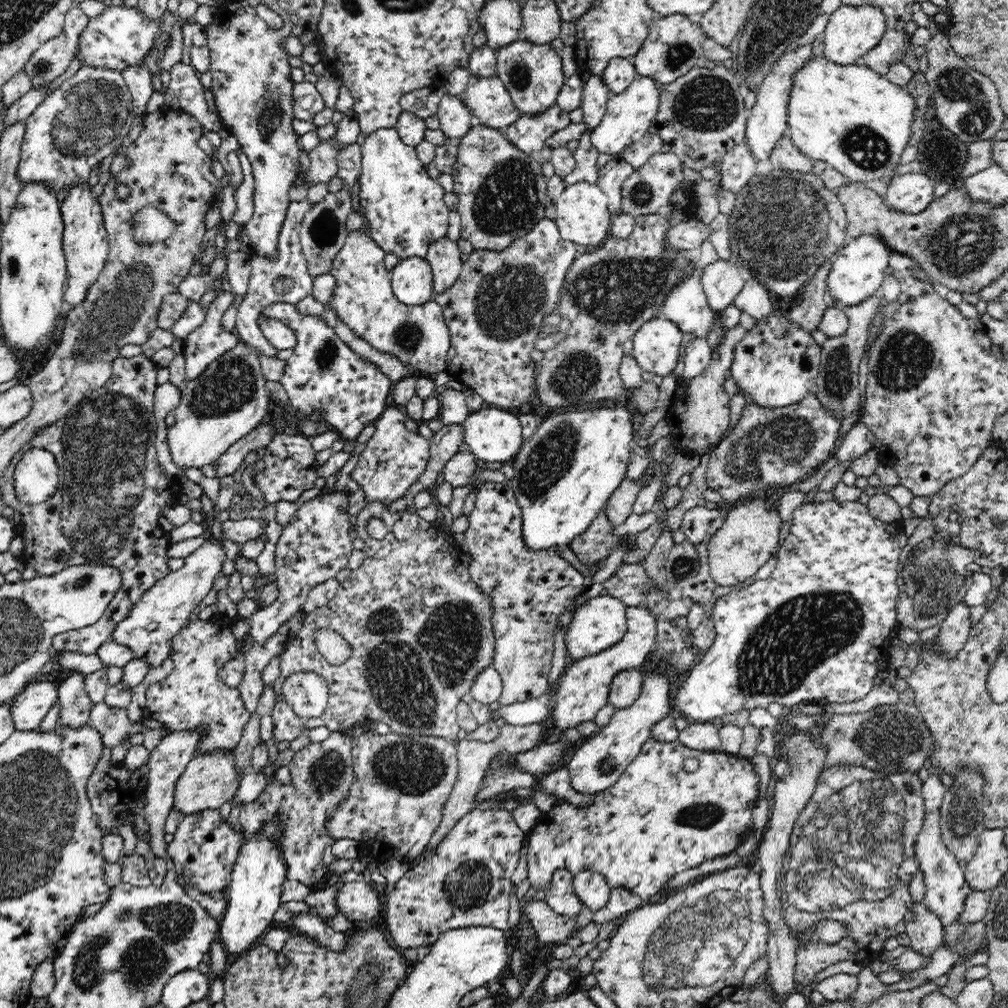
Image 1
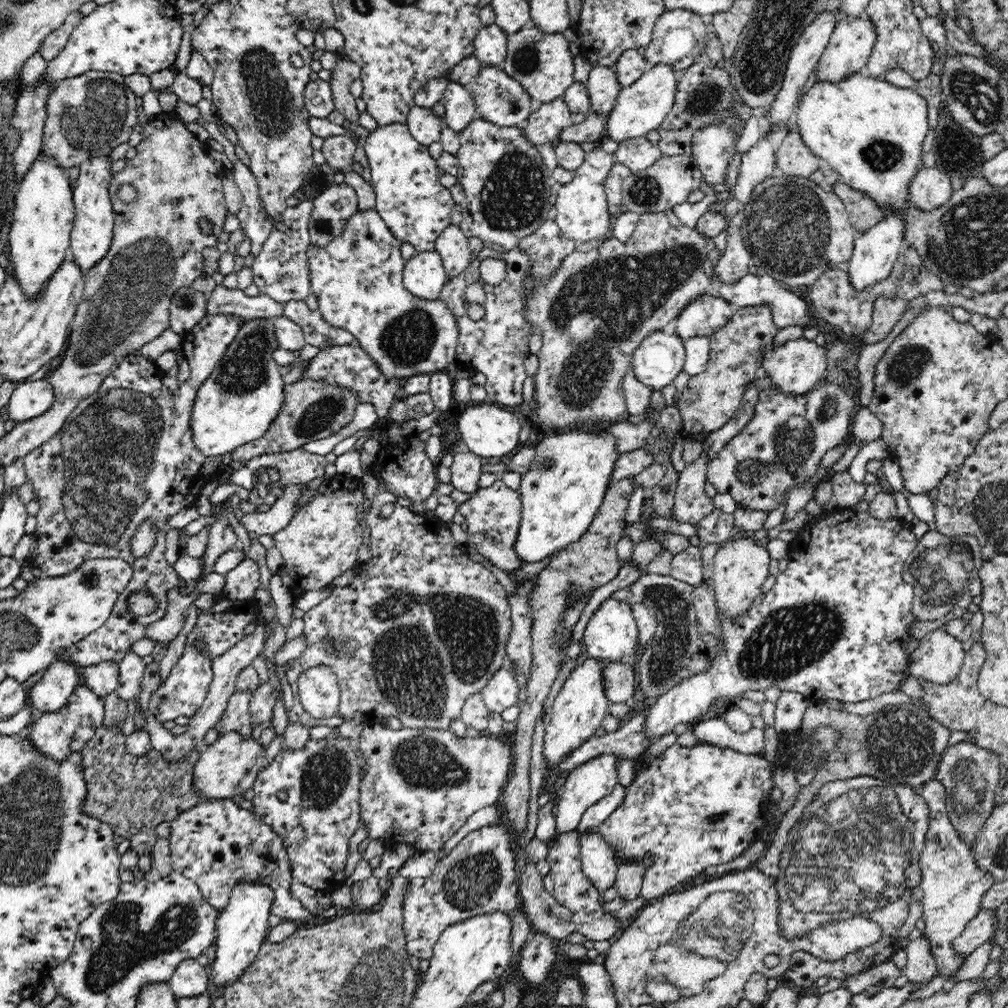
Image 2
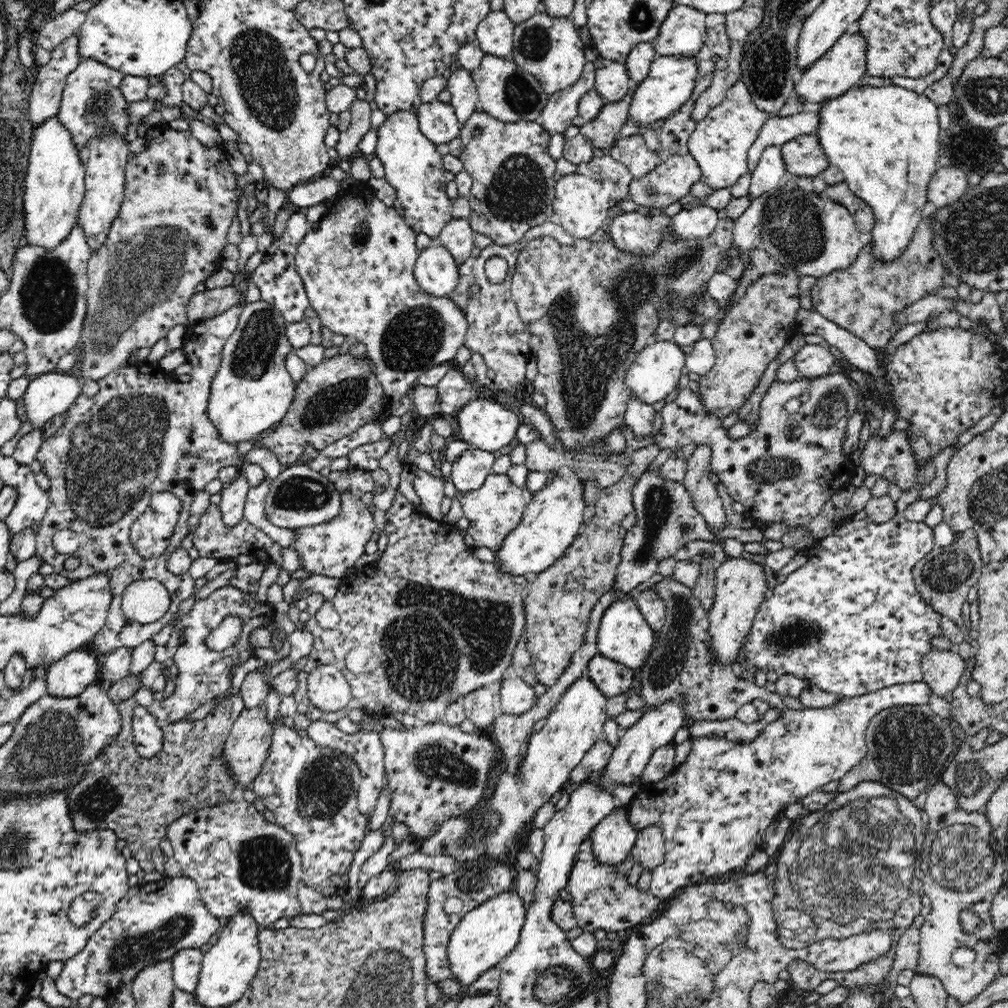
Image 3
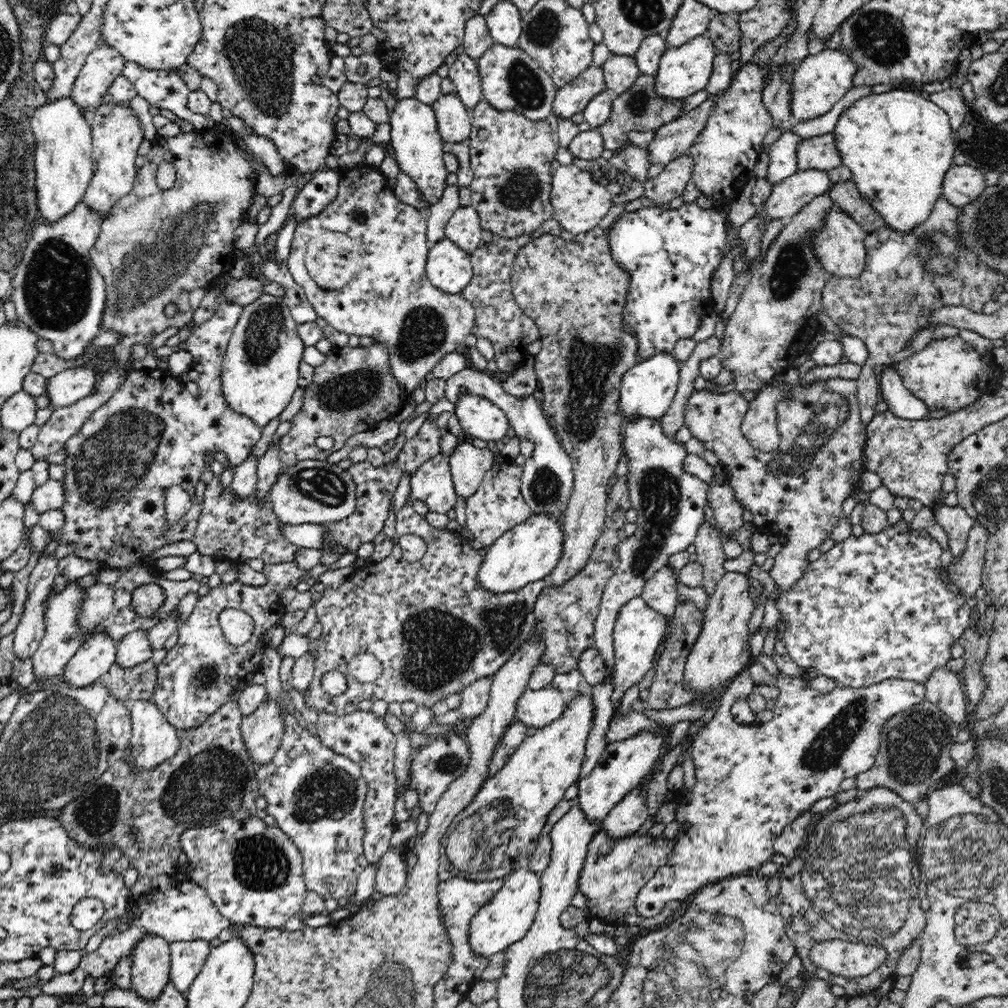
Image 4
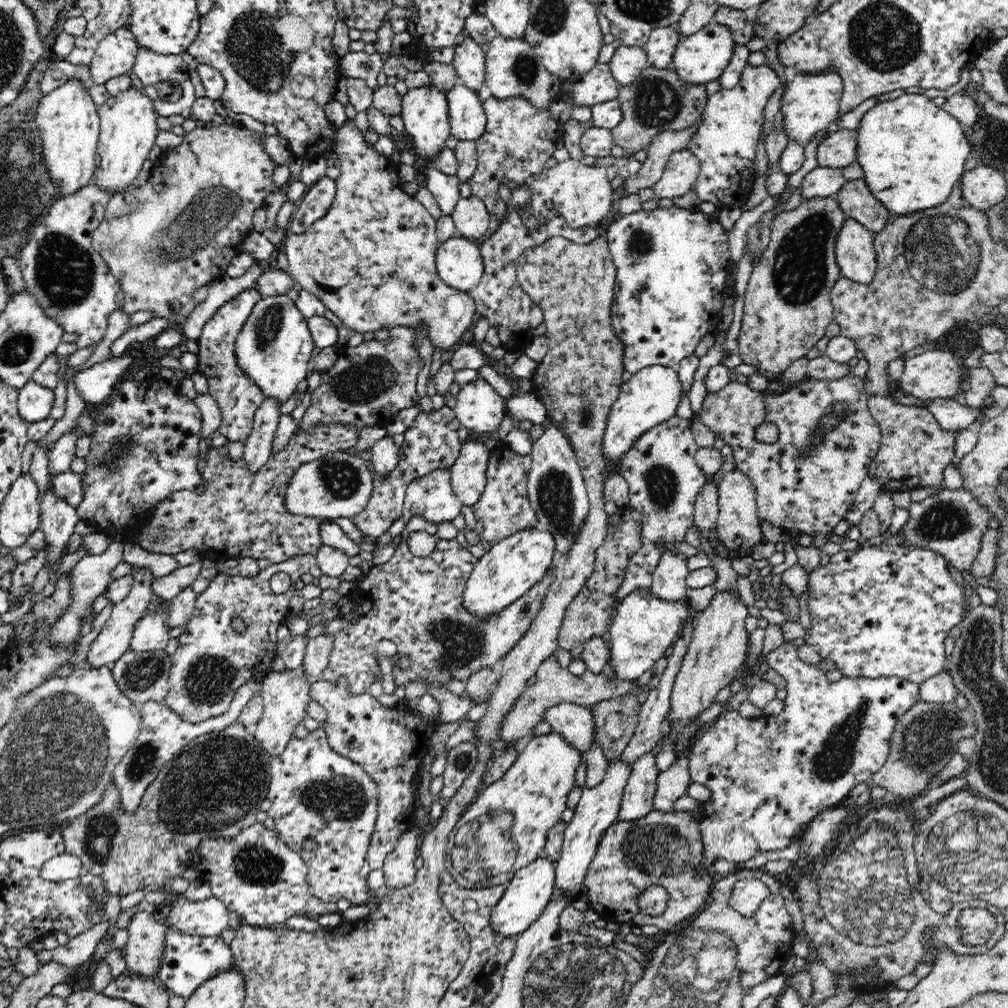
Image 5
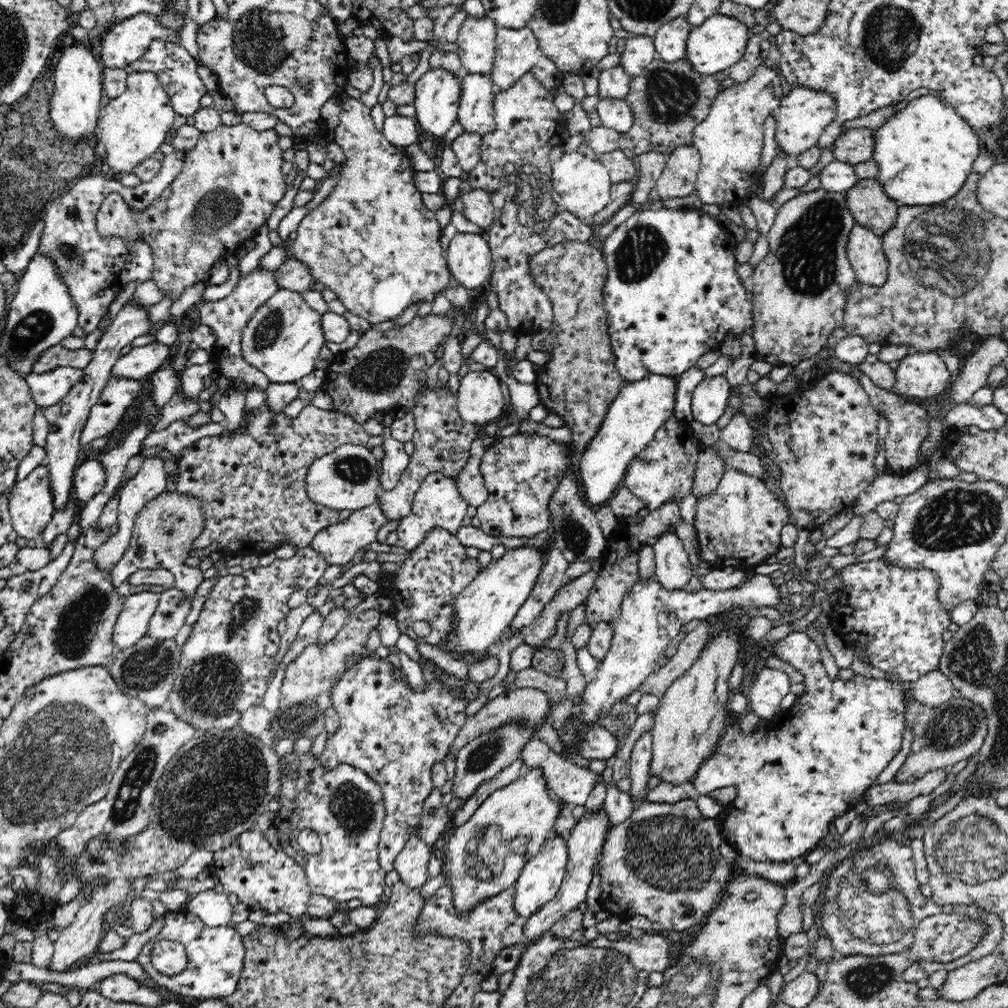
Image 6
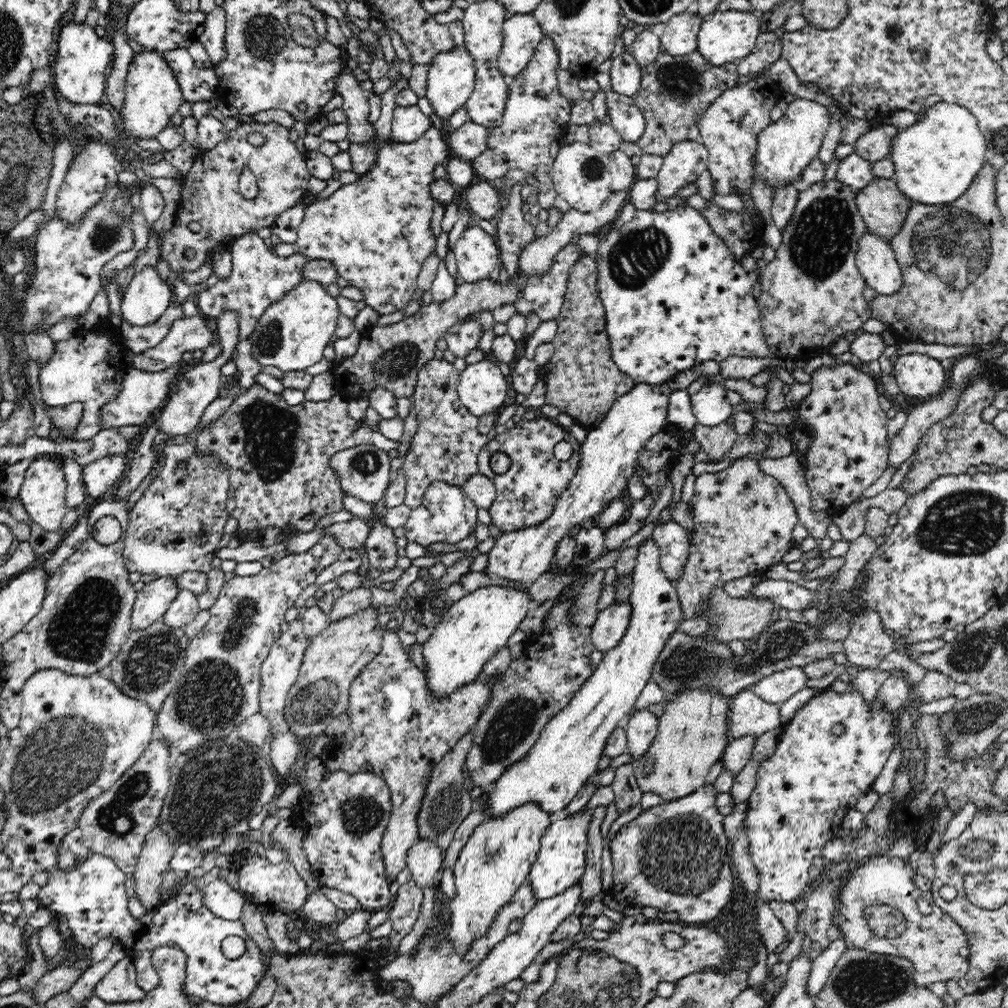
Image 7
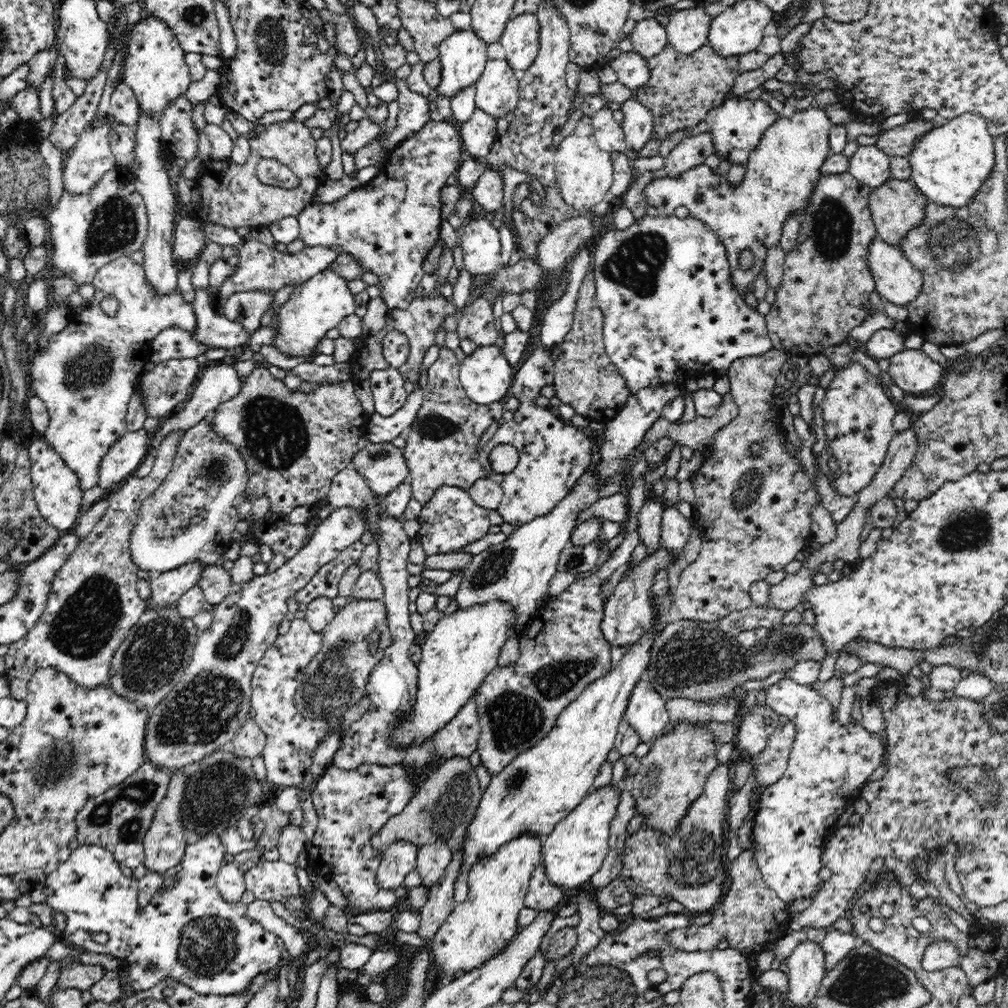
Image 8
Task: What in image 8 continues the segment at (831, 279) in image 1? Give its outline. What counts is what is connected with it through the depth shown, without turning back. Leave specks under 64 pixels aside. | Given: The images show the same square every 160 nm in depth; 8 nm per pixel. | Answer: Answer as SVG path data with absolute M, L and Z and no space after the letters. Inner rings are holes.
M964 113L934 127L908 155L911 179L916 188L932 203L956 208L966 206L972 202L996 164L994 138L982 115Z

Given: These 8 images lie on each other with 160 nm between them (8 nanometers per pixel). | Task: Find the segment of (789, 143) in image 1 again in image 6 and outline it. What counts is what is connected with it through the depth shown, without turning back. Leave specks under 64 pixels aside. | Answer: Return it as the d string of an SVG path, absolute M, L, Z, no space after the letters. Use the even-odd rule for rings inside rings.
M858 127L844 131L836 140L835 160L858 165L874 158L875 130Z

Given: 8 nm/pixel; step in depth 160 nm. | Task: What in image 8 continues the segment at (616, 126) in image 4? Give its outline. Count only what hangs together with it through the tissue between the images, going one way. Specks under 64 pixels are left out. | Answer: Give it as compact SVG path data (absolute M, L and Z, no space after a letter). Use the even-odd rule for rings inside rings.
M670 43L662 49L662 52L648 58L650 78L634 93L637 101L652 111L653 131L651 139L639 151L626 150L624 154L632 161L656 156L659 154L660 142L668 134L682 128L692 128L704 121L714 107L726 100L727 94L736 82L736 76L740 76L743 72L739 67L739 58L740 55L720 56L709 44L692 54L685 55L678 52Z

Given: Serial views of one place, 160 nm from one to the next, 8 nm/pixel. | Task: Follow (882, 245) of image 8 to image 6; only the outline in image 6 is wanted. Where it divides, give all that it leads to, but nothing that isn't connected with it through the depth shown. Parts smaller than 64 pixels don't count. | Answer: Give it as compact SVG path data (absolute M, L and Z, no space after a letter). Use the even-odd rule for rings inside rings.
M856 224L850 231L847 257L858 282L881 287L888 278L888 257L883 251L882 237L870 228Z

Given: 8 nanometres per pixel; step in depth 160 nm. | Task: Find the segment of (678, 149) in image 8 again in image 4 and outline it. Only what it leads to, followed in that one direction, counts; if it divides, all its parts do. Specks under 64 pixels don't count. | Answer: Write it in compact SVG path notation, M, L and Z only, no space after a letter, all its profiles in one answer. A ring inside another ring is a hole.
M688 153L672 160L660 174L644 182L643 195L658 204L669 203L674 198L682 196L686 184L690 182L694 168L694 160Z

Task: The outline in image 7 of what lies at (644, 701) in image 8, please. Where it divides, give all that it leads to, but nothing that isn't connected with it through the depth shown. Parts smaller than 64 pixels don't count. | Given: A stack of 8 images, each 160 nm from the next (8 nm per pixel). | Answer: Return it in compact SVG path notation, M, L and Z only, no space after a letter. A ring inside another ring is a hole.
M649 707L634 708L626 724L628 751L638 761L657 735L659 717Z

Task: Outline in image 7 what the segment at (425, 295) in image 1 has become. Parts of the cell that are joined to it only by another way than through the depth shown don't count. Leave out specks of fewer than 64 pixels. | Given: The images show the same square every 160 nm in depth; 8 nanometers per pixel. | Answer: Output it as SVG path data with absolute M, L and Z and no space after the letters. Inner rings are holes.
M479 225L467 227L453 250L457 271L465 282L478 282L492 276L501 265L496 236L490 235Z

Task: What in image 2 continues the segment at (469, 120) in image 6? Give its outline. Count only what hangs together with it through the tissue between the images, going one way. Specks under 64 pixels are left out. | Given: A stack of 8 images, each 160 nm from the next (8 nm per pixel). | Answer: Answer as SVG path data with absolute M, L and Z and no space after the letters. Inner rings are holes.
M414 105L407 116L409 131L412 136L427 147L432 142L439 142L442 129L446 127L445 120L442 120L433 111L433 107L426 108L425 106Z

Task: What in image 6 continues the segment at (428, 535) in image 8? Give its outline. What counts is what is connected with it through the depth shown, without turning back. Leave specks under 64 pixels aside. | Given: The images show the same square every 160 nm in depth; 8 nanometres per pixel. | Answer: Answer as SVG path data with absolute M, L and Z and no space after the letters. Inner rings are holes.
M432 473L426 476L420 485L419 492L414 496L414 504L408 516L399 520L397 526L398 542L397 545L403 551L415 549L432 529L444 529L452 535L456 535L462 528L462 521L466 516L470 505L462 499L457 489L455 480L442 474Z

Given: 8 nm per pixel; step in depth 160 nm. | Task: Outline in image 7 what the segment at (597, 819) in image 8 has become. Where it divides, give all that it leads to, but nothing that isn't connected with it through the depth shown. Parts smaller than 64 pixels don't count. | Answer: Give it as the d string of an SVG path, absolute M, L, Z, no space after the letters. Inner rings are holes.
M585 807L570 816L555 817L545 830L538 858L528 876L528 882L534 887L538 901L550 899L552 896L566 892L568 888L574 888L576 884L580 884L588 858L588 829L593 810L594 808Z

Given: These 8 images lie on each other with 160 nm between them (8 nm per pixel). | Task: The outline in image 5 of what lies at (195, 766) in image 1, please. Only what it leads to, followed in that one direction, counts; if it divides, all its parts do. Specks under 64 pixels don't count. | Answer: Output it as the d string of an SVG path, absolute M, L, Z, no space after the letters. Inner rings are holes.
M303 665L298 668L286 668L283 671L270 671L262 679L261 697L263 698L263 713L256 723L255 737L268 754L278 756L284 752L289 740L294 736L294 729L306 718L306 708L311 697L311 686L316 682L303 670Z

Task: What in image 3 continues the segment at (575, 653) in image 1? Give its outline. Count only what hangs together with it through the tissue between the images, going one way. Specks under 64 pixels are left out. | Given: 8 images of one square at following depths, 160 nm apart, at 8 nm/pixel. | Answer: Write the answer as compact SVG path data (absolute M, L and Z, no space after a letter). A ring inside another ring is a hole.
M632 598L614 601L601 618L598 631L598 650L602 656L623 664L638 674L639 668L649 657L656 644L656 634L652 630L637 603Z

